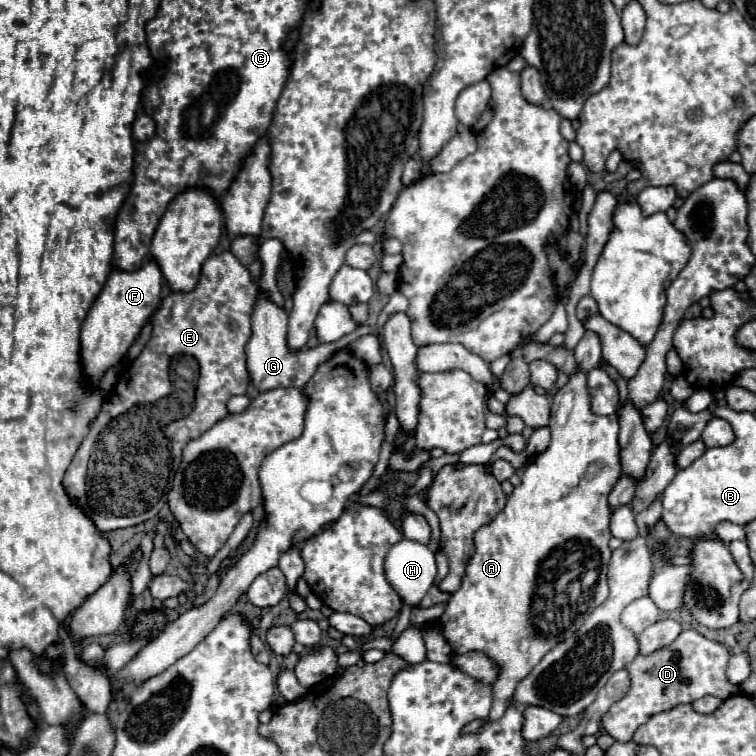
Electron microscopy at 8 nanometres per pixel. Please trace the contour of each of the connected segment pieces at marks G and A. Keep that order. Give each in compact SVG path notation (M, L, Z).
M260 291L254 311L252 311L252 337L246 343L248 371L252 377L252 383L258 391L268 391L268 389L276 389L276 387L304 387L306 381L310 381L310 377L316 373L318 365L322 365L322 361L328 361L338 349L348 347L350 341L354 341L366 333L374 333L374 327L360 325L352 333L344 335L340 341L322 343L318 351L292 353L292 351L288 351L288 345L286 345L286 325L288 325L286 311L282 307L278 307L274 301L270 301L266 291Z
M586 373L570 377L570 381L552 397L552 413L564 393L574 393L574 405L564 425L550 421L552 441L544 453L534 457L522 473L522 483L514 487L506 507L474 533L476 551L466 565L462 585L452 593L446 611L440 617L444 639L452 645L452 653L482 651L498 665L498 677L492 683L492 707L488 723L504 717L514 701L516 685L538 665L538 661L558 643L560 631L542 637L532 627L530 605L540 561L552 547L570 539L586 539L592 545L608 545L610 541L610 505L608 493L622 475L618 447L616 415L596 415L590 411L586 391Z

